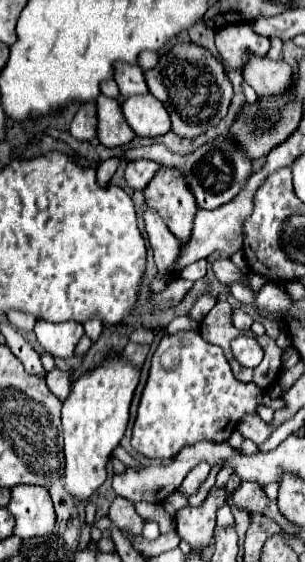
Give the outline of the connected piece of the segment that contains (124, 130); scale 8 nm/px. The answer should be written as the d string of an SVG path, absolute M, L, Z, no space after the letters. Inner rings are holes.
M100 95L96 99L96 109L98 109L96 137L104 147L122 147L136 137L130 125L126 125L122 117L122 107L116 99L108 99Z

